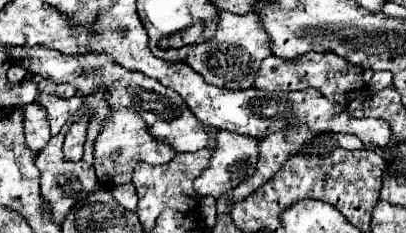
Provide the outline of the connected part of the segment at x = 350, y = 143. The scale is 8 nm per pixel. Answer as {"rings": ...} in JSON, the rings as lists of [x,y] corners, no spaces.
{"rings":[[[350,133],[348,135],[336,135],[336,139],[338,139],[338,143],[340,143],[340,147],[344,147],[344,149],[364,149],[366,145],[358,139],[358,137],[352,137]]]}

